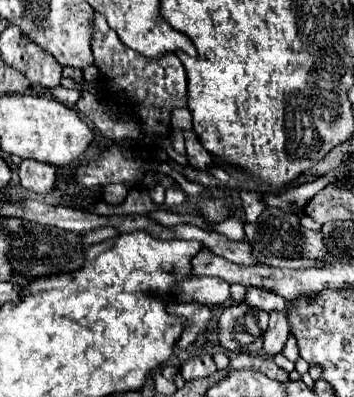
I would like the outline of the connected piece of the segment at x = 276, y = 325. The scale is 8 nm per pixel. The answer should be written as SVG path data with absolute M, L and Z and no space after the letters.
M272 310L270 312L270 326L268 326L266 334L264 334L264 350L266 350L266 354L274 356L274 354L282 352L288 334L290 334L290 326L288 326L286 312Z

